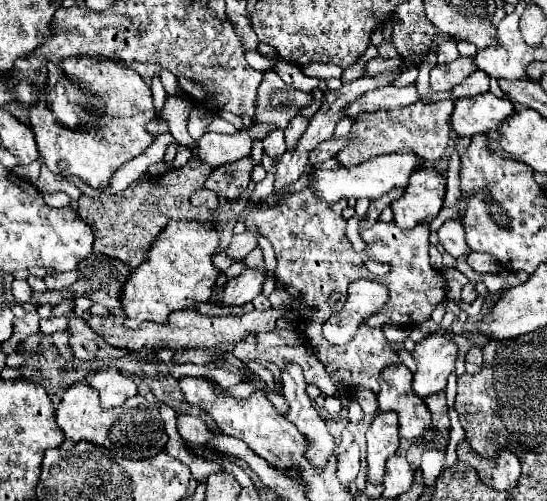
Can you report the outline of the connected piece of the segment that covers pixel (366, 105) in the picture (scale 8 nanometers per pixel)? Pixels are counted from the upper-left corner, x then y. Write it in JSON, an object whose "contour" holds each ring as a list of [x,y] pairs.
{"contour":[[[411,83],[407,87],[395,87],[389,85],[385,89],[375,89],[369,91],[365,95],[361,95],[361,99],[357,99],[353,105],[349,105],[345,111],[349,117],[357,117],[365,111],[379,111],[379,109],[399,109],[399,107],[407,107],[411,103],[419,101],[419,93],[417,93],[417,85]]]}

